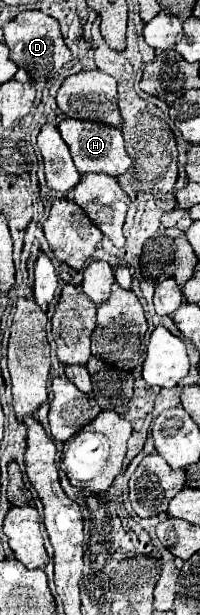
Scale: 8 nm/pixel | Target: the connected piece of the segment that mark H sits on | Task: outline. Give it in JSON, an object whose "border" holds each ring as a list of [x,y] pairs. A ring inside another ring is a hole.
{"border":[[[63,119],[59,123],[59,131],[63,141],[71,149],[71,157],[79,173],[107,173],[111,177],[119,177],[121,163],[123,163],[123,171],[133,163],[123,147],[121,131],[113,125],[95,123],[95,121],[79,121],[79,119]]]}

